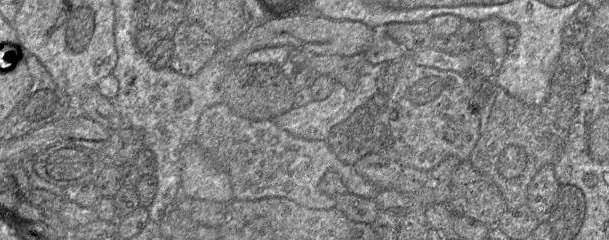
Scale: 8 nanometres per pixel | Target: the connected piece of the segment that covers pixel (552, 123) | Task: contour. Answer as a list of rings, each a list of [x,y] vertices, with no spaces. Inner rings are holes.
[[[580,45],[564,46],[552,77],[549,95],[541,105],[528,105],[496,86],[493,104],[485,132],[478,139],[469,157],[472,165],[490,178],[500,190],[508,209],[515,209],[527,201],[527,189],[536,173],[545,165],[554,165],[561,157],[569,135],[573,117],[581,96],[587,88],[590,65]]]

